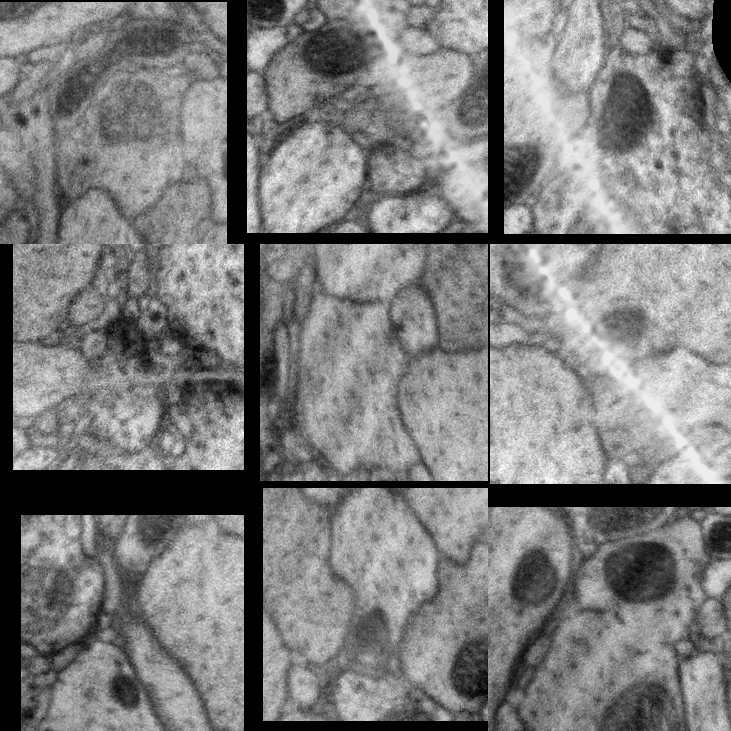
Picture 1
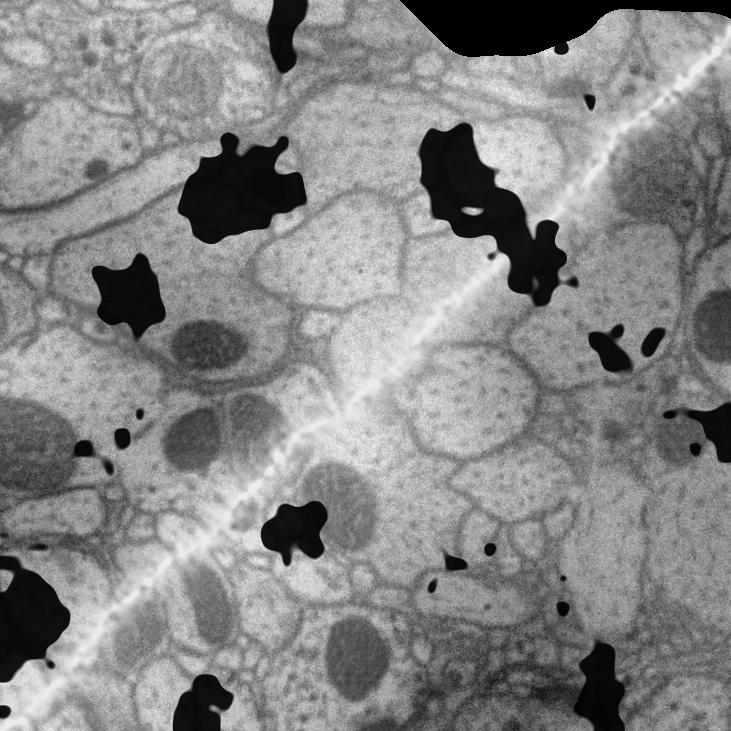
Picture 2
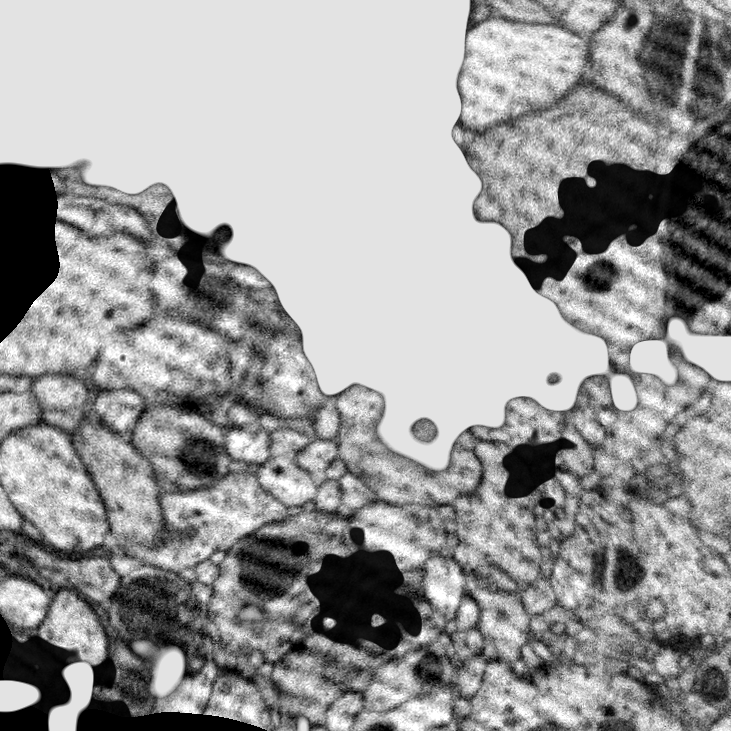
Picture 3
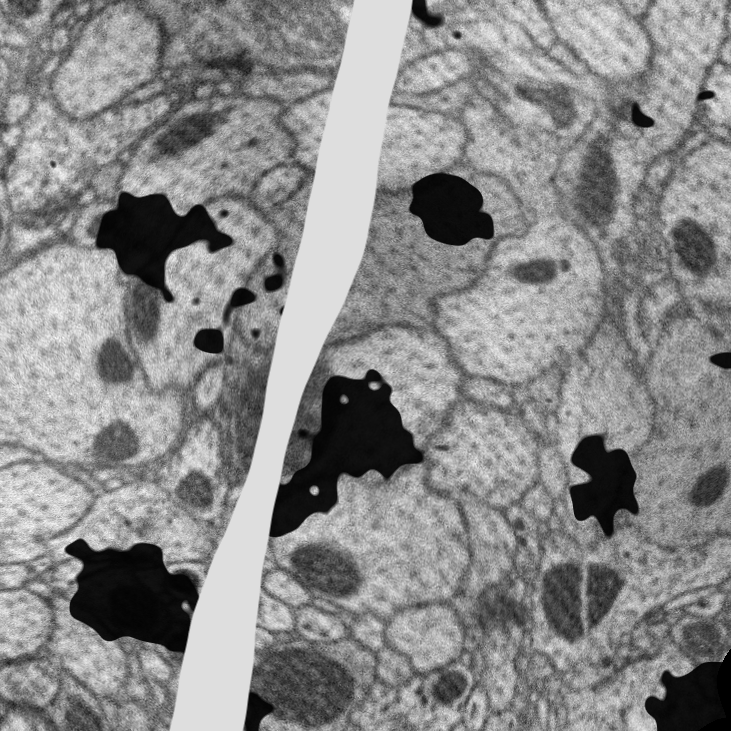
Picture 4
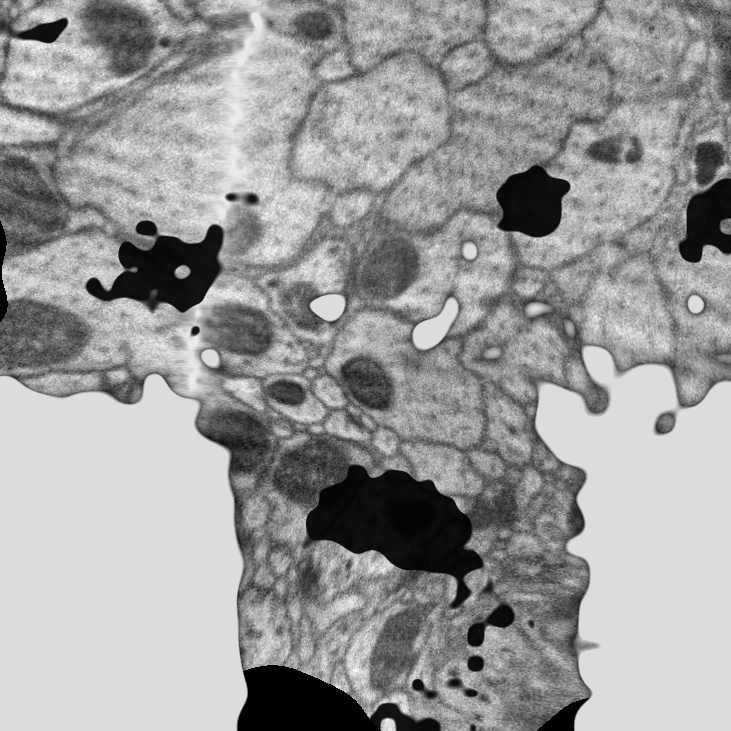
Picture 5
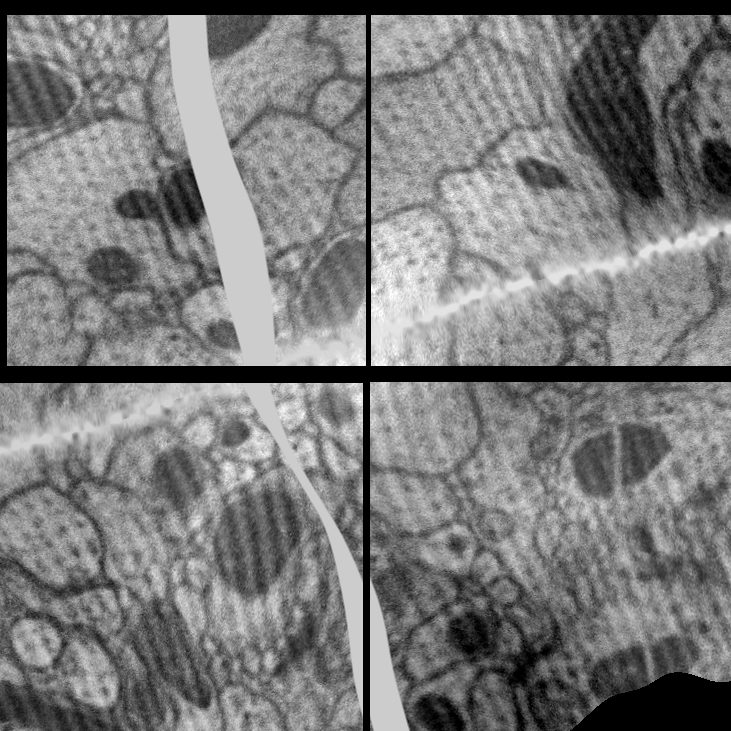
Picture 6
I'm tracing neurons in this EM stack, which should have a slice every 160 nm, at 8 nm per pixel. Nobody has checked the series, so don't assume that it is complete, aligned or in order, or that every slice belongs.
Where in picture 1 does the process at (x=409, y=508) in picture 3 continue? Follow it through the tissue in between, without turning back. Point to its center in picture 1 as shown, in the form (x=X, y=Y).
(x=579, y=57)

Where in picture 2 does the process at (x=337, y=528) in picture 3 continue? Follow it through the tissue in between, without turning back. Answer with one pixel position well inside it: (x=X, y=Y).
(x=267, y=616)

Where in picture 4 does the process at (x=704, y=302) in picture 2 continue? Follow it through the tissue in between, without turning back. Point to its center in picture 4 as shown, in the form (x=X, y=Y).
(x=723, y=223)

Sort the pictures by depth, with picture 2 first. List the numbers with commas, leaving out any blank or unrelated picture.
2, 1, 5, 4, 6, 3

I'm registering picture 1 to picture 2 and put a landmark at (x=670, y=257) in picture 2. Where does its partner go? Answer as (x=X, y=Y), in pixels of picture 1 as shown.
(x=222, y=75)

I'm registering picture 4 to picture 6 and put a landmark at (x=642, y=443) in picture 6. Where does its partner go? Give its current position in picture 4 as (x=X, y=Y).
(x=606, y=573)

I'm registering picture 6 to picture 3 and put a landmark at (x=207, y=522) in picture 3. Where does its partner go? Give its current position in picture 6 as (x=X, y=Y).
(x=186, y=512)

